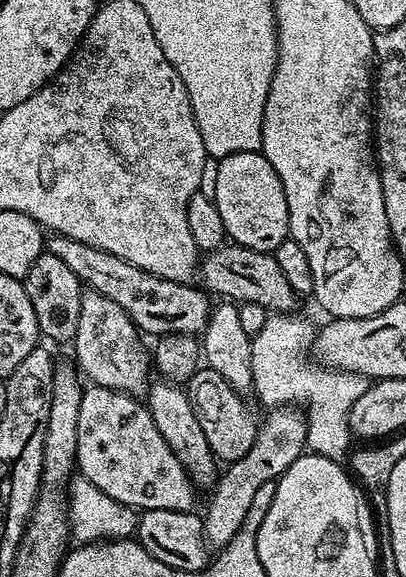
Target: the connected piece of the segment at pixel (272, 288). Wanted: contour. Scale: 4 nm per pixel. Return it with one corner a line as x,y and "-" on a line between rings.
225,243
213,253
203,254
198,265
198,277
199,280
204,280
202,285
205,290
213,294
221,293
224,296
221,298
231,299
236,303
258,303
269,314
291,314
298,301
298,294
294,287
290,287
286,275
282,275
273,254
247,249
235,243

